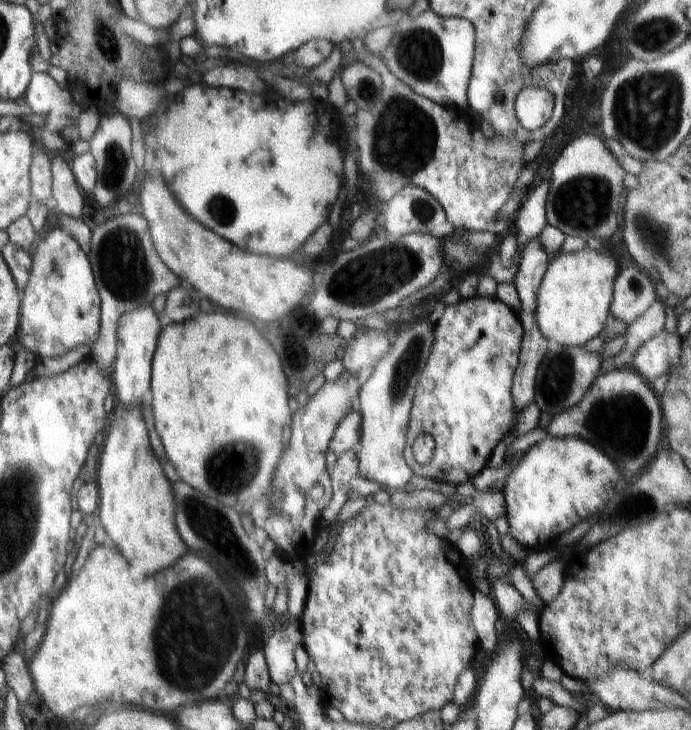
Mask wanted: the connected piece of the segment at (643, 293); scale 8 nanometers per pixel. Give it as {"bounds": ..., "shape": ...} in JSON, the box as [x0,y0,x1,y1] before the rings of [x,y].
{"bounds":[612,268,659,325],"shape":[[[636,268],[620,270],[613,284],[612,316],[631,325],[659,298],[648,276]]]}

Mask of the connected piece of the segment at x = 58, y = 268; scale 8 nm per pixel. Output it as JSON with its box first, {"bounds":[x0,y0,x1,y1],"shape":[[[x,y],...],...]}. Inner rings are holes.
{"bounds":[17,228,101,360],"shape":[[[64,228],[50,230],[45,236],[32,253],[33,268],[22,292],[17,336],[38,360],[62,356],[82,344],[92,348],[101,319],[101,300],[88,254]]]}

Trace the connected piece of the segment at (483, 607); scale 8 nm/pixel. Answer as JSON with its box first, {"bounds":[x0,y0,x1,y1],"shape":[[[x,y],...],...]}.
{"bounds":[472,590,499,652],"shape":[[[474,590],[472,606],[472,622],[480,638],[480,649],[492,652],[496,648],[496,620],[499,618],[499,608],[488,595]]]}

